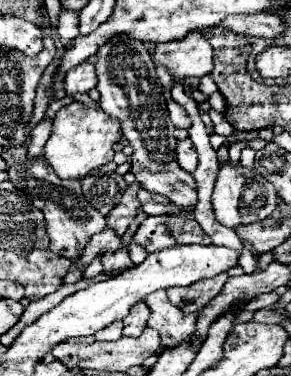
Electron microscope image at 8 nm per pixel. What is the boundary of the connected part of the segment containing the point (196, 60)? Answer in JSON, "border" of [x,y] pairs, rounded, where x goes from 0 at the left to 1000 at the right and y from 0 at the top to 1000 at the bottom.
{"border":[[[674,80],[660,90],[639,90],[625,106],[591,106],[536,122],[522,138],[522,160],[529,170],[557,170],[598,213],[625,213],[639,202],[701,202],[729,186],[729,122],[701,106],[694,85]]]}

